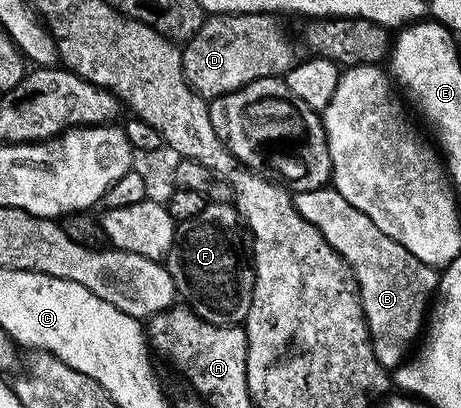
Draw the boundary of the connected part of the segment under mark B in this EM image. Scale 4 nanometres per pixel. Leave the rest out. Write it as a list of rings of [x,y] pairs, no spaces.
[[[334,187],[296,192],[293,200],[298,213],[321,231],[322,237],[350,267],[358,283],[374,357],[384,369],[397,369],[406,360],[407,345],[416,339],[422,325],[424,328],[431,298],[438,290],[438,270],[405,251],[405,247],[385,235],[363,211],[353,207]]]

